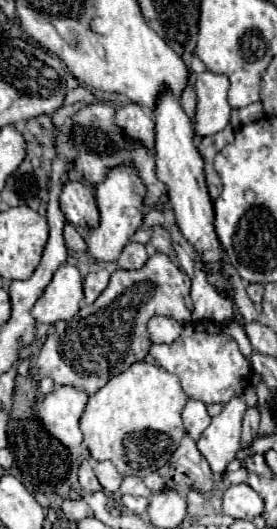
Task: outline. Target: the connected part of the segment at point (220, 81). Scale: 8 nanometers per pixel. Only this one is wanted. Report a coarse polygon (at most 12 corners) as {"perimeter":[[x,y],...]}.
{"perimeter":[[197,74],[195,134],[229,124],[229,78]]}

